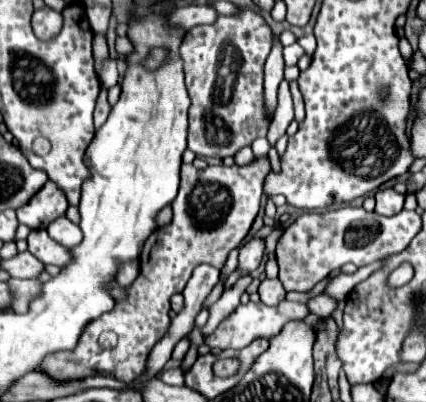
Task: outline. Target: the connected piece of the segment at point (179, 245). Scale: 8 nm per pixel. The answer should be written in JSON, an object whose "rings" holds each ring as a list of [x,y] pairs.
{"rings":[[[267,156],[255,158],[255,162],[251,166],[231,166],[231,168],[229,166],[207,166],[205,170],[197,170],[193,164],[183,164],[179,194],[171,204],[173,220],[171,220],[171,224],[157,228],[153,232],[153,236],[149,236],[149,240],[145,242],[145,248],[139,258],[141,272],[139,272],[139,278],[127,288],[127,300],[123,300],[123,302],[119,300],[111,312],[93,320],[81,334],[81,340],[75,350],[57,352],[57,354],[45,358],[41,368],[55,380],[77,380],[77,378],[87,378],[87,376],[95,376],[95,374],[115,376],[117,380],[123,380],[123,382],[133,382],[133,380],[141,378],[147,370],[147,360],[149,360],[153,346],[169,332],[171,296],[183,292],[183,288],[197,264],[209,262],[209,264],[221,268],[229,250],[241,246],[243,238],[247,236],[247,232],[259,212],[259,204],[261,204],[261,196],[263,196],[263,182],[265,182],[267,172],[269,172]]]}

